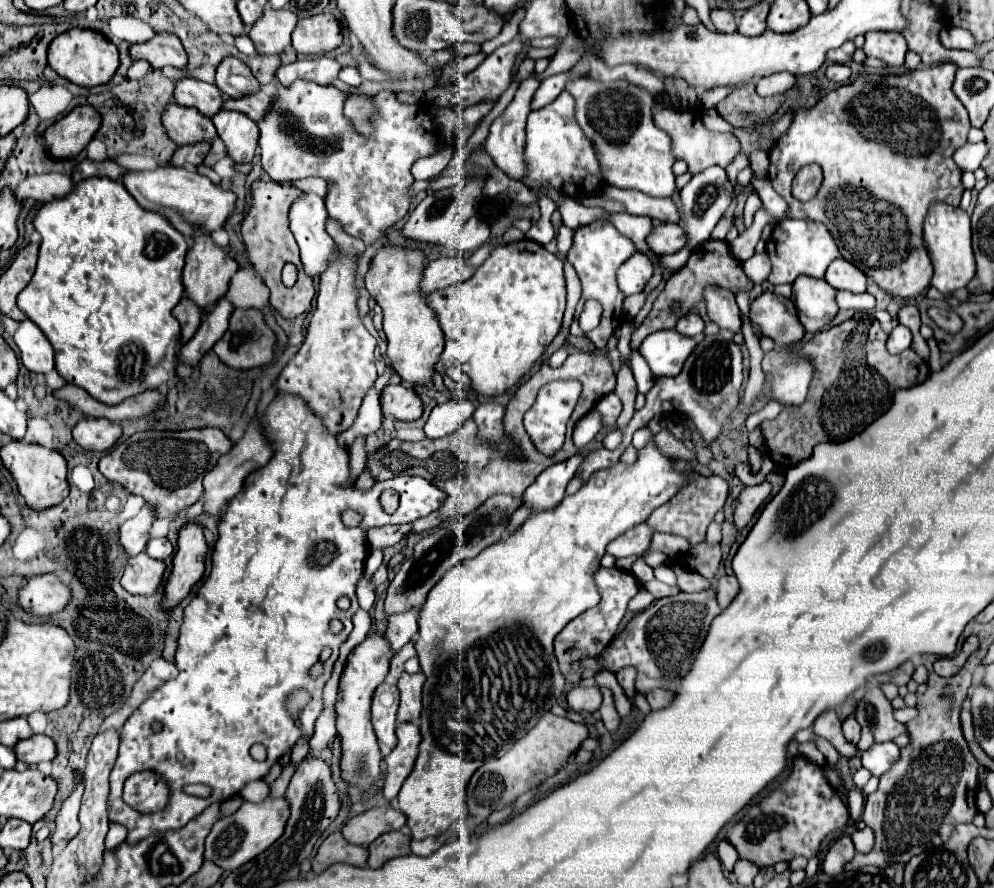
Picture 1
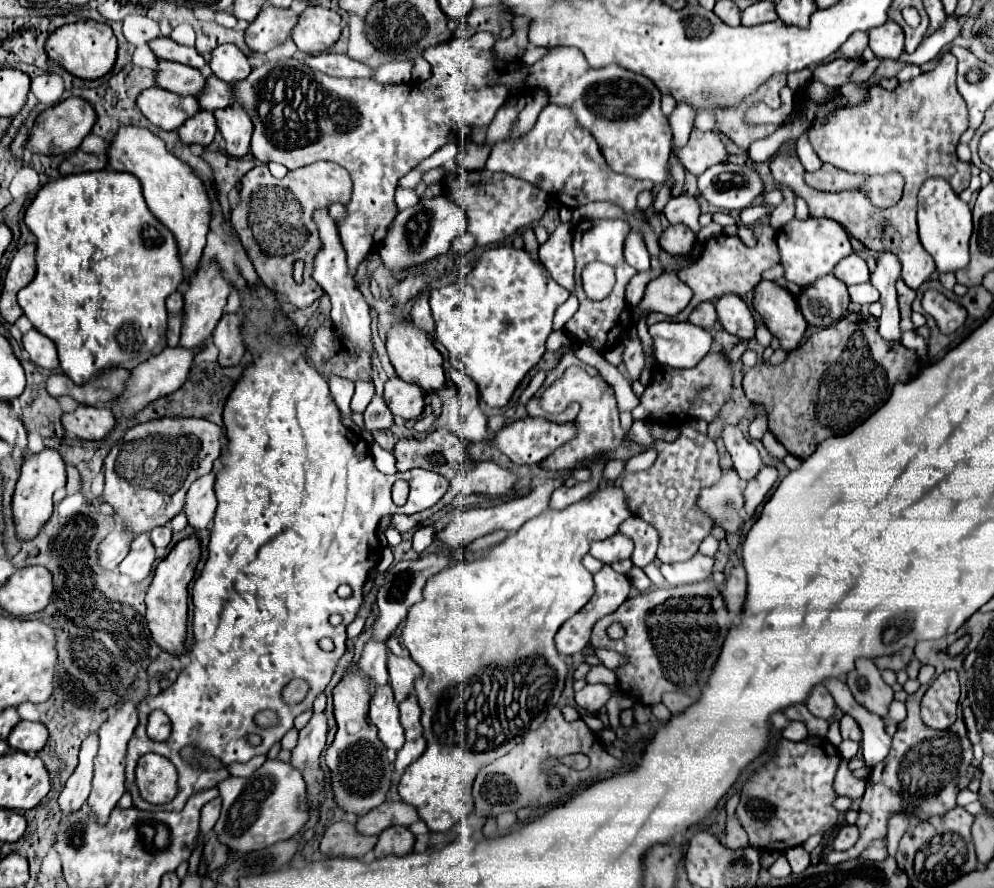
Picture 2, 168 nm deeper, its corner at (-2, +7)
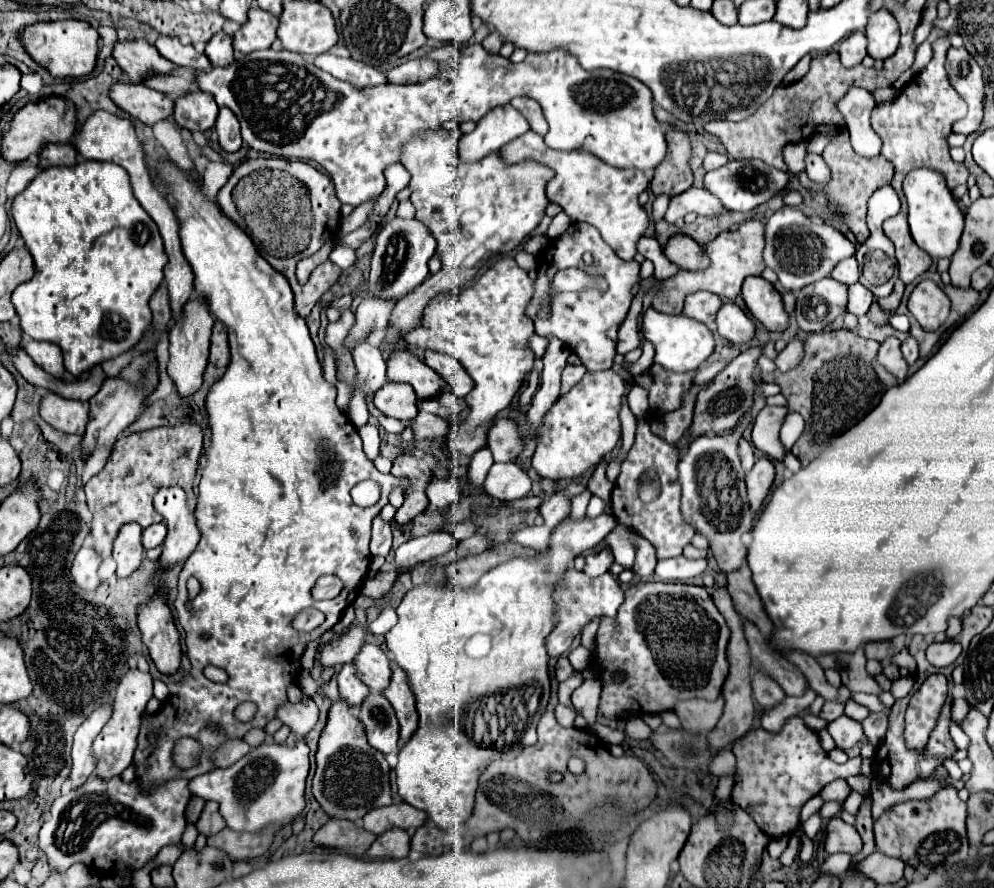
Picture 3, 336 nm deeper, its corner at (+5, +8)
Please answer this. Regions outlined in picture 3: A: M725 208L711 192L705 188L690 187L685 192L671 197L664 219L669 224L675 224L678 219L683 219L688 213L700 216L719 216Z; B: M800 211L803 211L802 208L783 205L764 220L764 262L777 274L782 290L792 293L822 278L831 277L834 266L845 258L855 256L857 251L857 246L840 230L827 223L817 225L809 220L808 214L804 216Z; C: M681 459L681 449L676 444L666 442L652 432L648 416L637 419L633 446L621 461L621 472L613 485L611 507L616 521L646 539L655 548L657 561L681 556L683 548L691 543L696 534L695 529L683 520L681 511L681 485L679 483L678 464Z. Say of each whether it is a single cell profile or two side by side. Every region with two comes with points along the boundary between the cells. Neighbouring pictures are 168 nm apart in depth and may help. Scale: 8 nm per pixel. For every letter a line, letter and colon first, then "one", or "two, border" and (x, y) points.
A: one
B: one
C: one

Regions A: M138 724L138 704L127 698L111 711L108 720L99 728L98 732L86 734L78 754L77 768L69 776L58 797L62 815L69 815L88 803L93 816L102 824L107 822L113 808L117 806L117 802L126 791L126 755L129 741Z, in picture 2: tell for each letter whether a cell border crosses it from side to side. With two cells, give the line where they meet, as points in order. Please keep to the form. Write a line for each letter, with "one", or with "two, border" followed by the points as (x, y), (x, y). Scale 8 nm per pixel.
A: two, border (98, 732), (98, 746), (92, 760), (93, 775), (87, 802)

